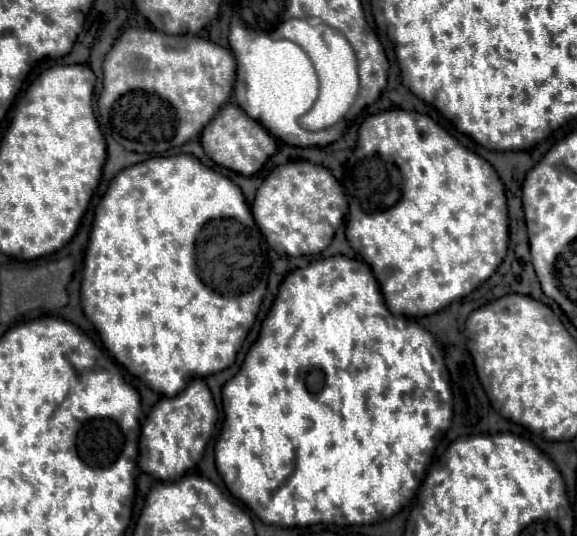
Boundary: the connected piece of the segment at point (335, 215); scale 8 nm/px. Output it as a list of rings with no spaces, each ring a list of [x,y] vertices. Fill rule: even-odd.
[[[288,161],[278,165],[258,187],[252,203],[252,215],[268,245],[276,253],[290,257],[324,251],[342,223],[346,209],[346,195],[338,179],[326,167],[310,161]]]

